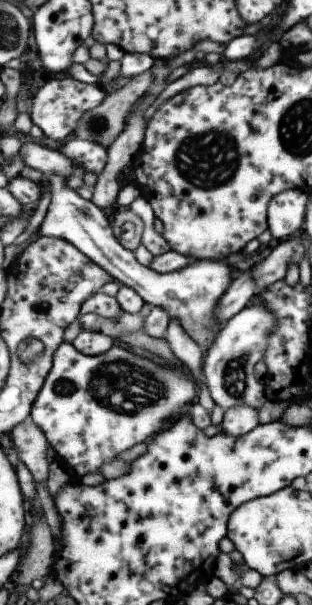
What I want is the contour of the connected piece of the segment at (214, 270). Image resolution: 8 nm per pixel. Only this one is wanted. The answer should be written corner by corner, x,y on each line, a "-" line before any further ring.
61,173
48,175
51,202
48,212
42,222
39,234
43,237
62,238
73,243
80,251
89,256
94,263
110,272
120,283
135,289
147,304
153,307
163,307
171,319
179,319
181,327
193,337
205,352
218,339
221,323
215,315
215,309
223,295
229,291
231,283
238,274
238,269
231,267
223,260
195,260
181,271
161,274
152,268
145,267
138,261
135,252
124,247
115,236
114,225
101,207
97,207
92,200
85,200
78,190
68,187
69,177

